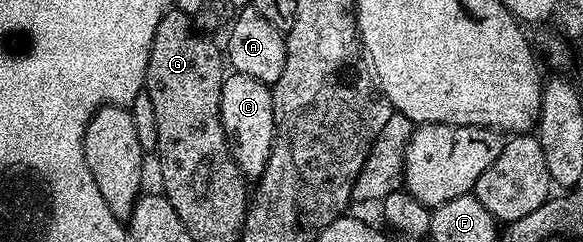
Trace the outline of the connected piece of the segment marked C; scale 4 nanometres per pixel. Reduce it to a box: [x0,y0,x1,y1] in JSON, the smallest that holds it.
[221,72,273,179]

